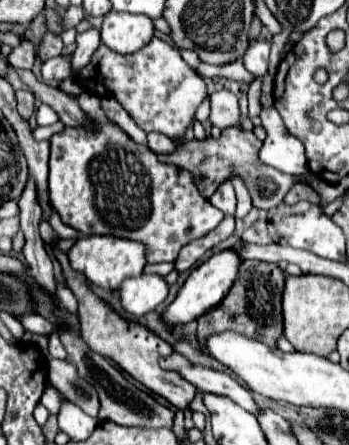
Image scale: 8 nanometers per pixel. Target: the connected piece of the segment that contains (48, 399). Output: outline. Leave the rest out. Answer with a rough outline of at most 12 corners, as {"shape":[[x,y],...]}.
{"shape":[[47,388],[40,399],[52,414],[59,412],[63,398]]}

